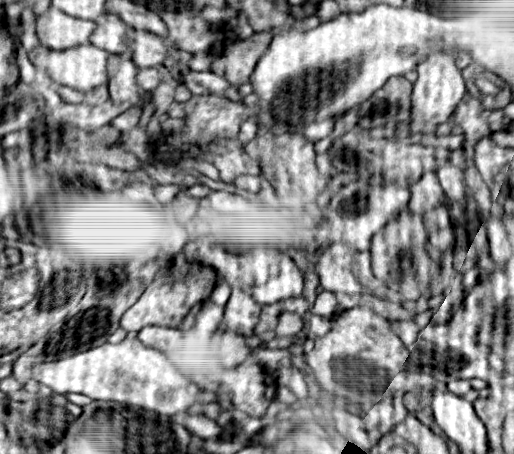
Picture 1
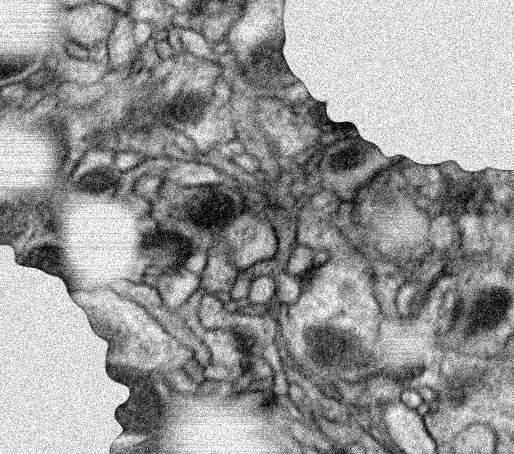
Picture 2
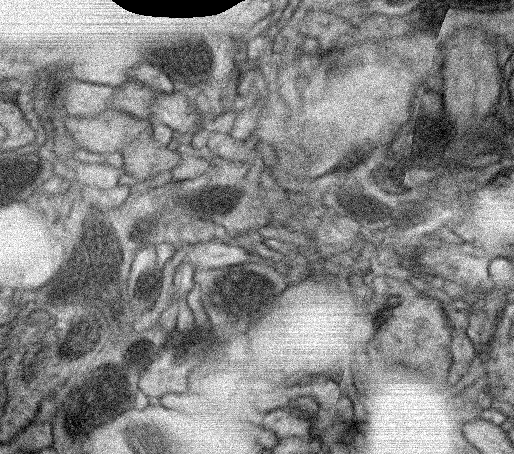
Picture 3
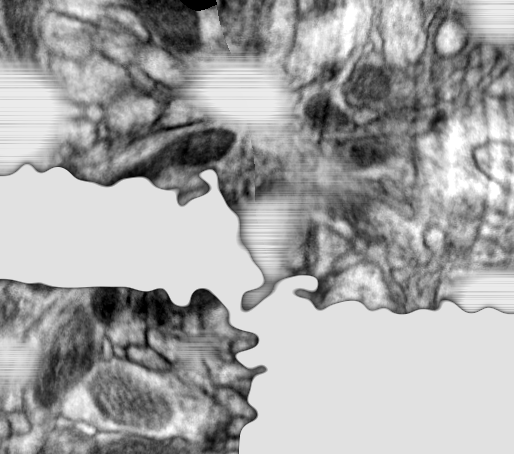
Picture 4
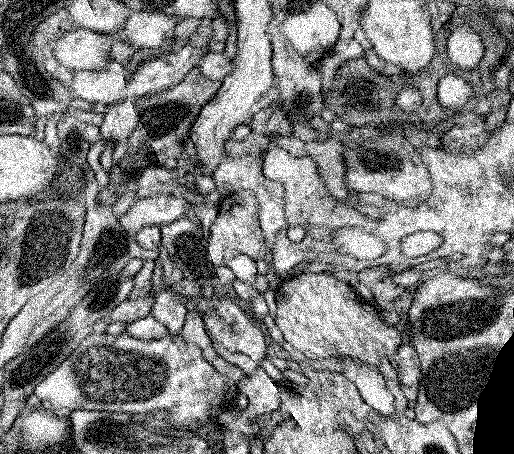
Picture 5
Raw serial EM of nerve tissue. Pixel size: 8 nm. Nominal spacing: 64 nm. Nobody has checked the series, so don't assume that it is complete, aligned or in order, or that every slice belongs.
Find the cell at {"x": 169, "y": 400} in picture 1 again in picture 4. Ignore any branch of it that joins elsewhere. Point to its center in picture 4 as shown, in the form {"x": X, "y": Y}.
{"x": 124, "y": 396}

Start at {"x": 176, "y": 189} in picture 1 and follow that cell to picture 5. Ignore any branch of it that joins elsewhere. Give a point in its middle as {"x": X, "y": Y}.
{"x": 124, "y": 204}

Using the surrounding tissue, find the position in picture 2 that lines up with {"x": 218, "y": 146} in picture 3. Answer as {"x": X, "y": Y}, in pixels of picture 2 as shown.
{"x": 191, "y": 45}

